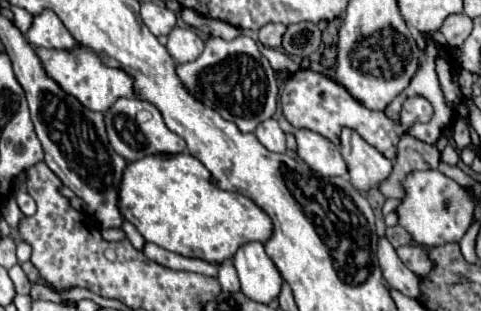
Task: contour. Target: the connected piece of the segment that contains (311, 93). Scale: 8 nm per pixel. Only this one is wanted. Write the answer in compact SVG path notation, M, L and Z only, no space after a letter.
M301 70L287 78L285 88L281 92L281 110L293 128L313 130L313 132L329 138L333 144L339 144L341 128L353 128L389 160L395 158L395 146L399 142L399 136L405 134L407 128L413 126L415 122L427 122L433 116L431 104L425 98L415 96L415 98L407 98L403 102L399 118L393 120L385 112L373 112L373 110L361 106L341 84L333 82L331 78L327 78L323 74L311 72L311 70Z

